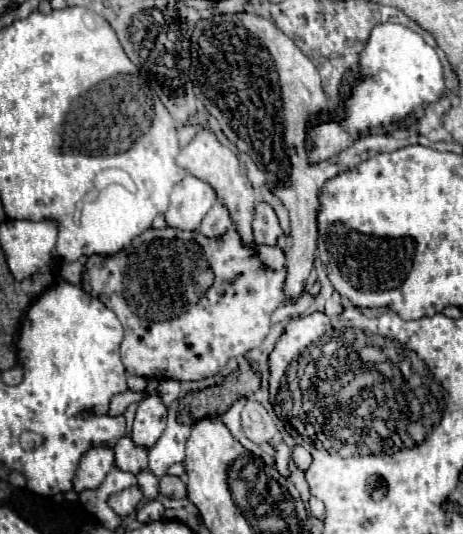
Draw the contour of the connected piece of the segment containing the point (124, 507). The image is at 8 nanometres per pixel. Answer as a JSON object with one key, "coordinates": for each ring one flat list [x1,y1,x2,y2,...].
{"coordinates":[[131,486,131,488,125,488,117,494,113,494,109,498,109,506,121,516,121,518,127,518,143,500,143,490,139,486]]}

